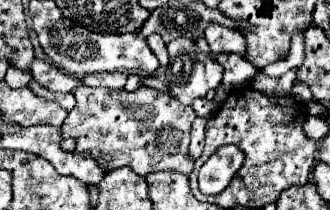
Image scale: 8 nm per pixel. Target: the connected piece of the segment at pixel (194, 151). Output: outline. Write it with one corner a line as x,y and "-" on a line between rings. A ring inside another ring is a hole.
196,119
194,125
192,125
192,139
190,139
190,145
188,145
188,153
192,159
198,159
202,155
202,149
204,149
204,127
206,127
206,119

